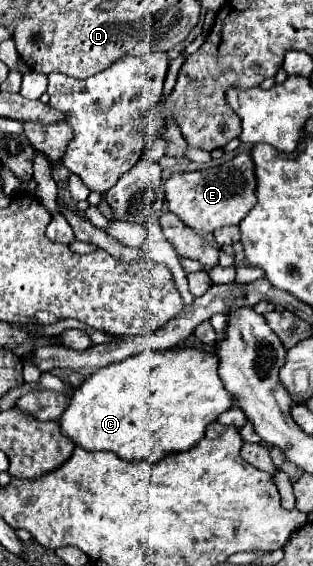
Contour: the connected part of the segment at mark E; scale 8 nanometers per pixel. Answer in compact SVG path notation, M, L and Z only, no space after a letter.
M240 153L232 161L218 165L216 169L204 171L182 171L172 173L164 181L166 204L170 212L178 215L184 225L192 227L196 233L214 233L226 225L238 225L246 213L256 205L254 197L256 177L250 153Z

